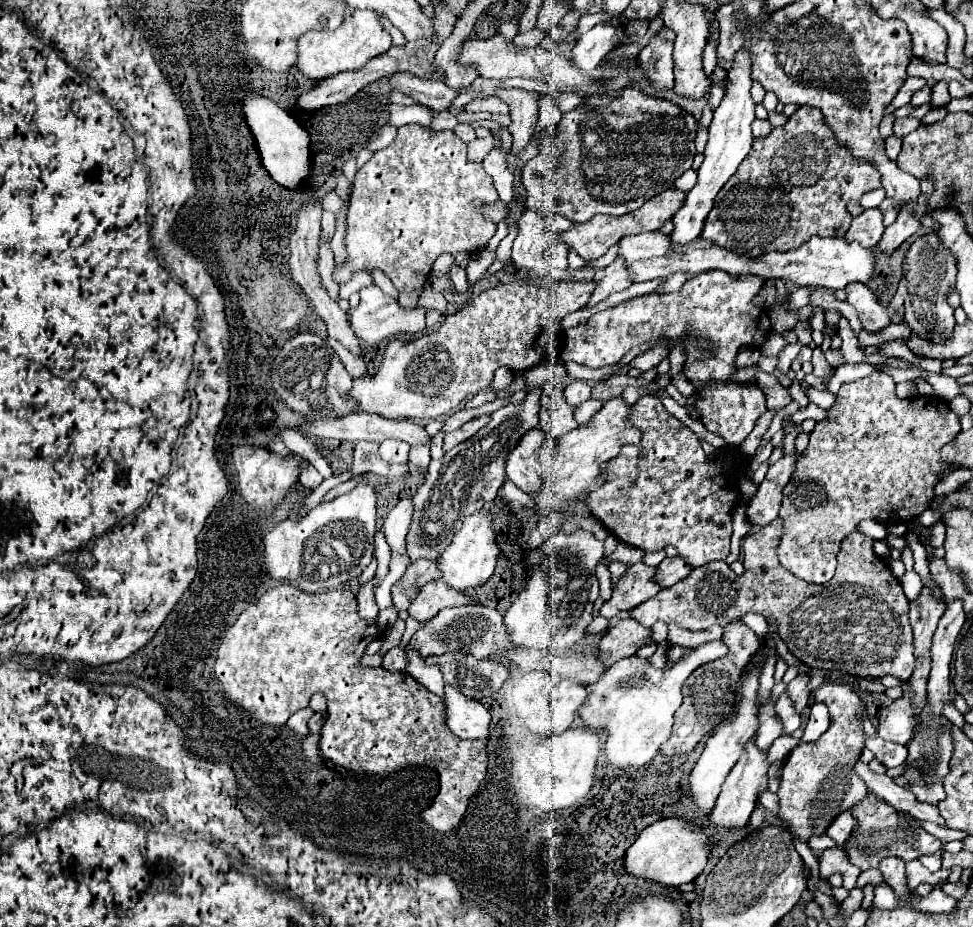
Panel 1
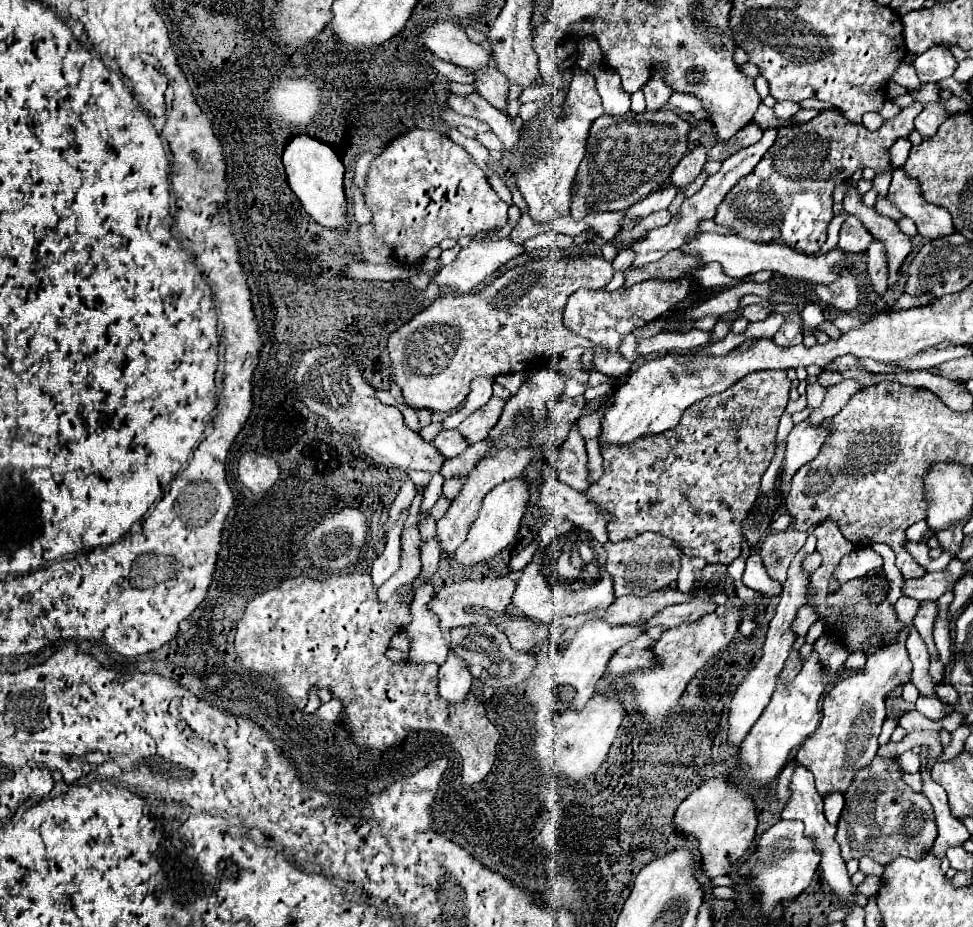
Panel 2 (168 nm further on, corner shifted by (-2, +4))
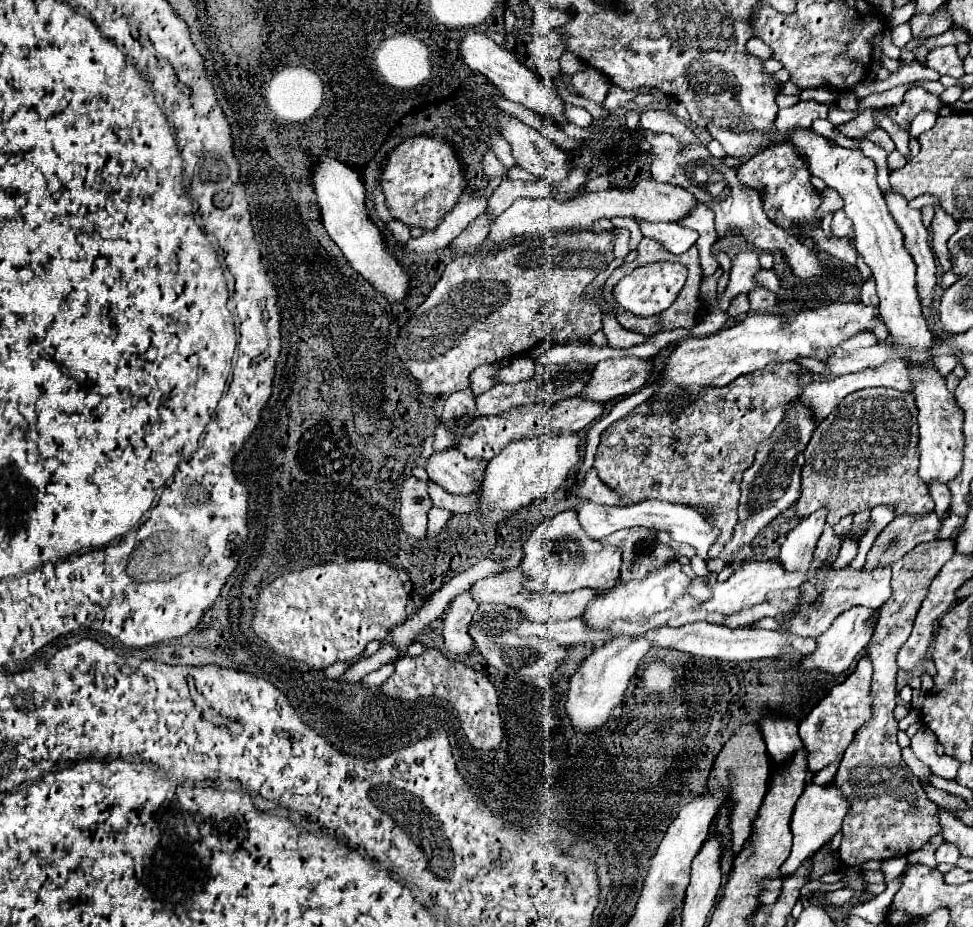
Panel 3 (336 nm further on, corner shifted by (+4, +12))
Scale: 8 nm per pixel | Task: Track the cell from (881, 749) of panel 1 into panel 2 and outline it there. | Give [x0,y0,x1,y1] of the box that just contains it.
[896,752,920,772]

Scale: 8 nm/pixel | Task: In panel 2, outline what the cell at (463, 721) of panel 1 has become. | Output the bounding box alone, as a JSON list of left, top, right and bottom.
[438,654,472,704]

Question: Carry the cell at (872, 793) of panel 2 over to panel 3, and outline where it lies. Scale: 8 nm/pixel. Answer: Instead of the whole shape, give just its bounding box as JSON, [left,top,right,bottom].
[838,540,954,864]

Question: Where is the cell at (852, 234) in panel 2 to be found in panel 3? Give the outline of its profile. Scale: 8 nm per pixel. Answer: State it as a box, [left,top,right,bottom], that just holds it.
[830,210,854,238]

